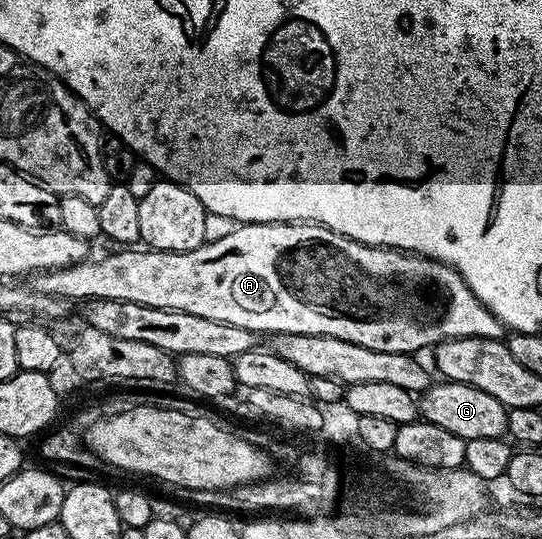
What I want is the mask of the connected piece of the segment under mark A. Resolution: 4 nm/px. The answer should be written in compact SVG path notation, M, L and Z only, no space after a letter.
M248 222L236 225L222 240L204 242L195 250L189 252L165 252L150 248L119 248L116 254L108 258L88 257L85 262L78 262L56 270L40 270L30 279L31 289L46 294L56 294L72 300L88 300L104 298L105 300L129 300L133 304L145 304L149 308L165 308L177 312L189 312L193 316L205 316L205 320L221 320L221 324L237 324L237 328L249 328L262 332L267 336L277 334L312 334L313 336L333 336L337 340L349 340L353 344L361 344L361 348L369 348L377 352L401 352L402 354L418 355L419 350L434 348L447 338L497 338L502 339L505 327L493 316L477 296L465 284L465 280L451 266L438 262L435 258L426 258L424 254L413 254L405 250L392 250L389 246L366 246L352 238L341 236L329 228L319 226L316 222Z

